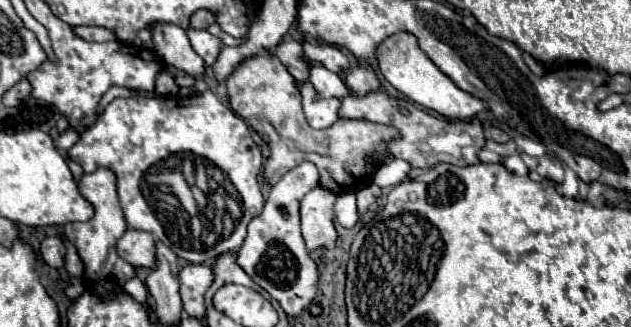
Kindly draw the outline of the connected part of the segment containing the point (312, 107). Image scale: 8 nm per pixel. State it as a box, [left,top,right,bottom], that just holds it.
[300,82,340,128]

